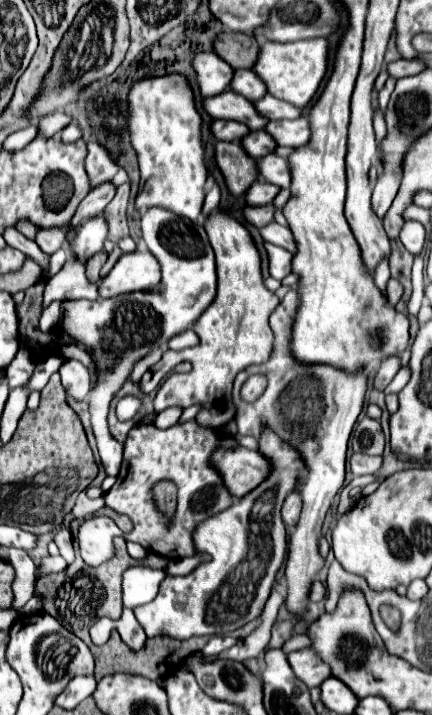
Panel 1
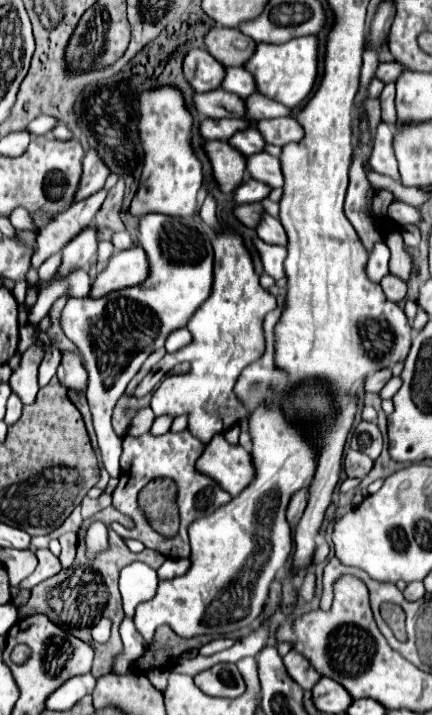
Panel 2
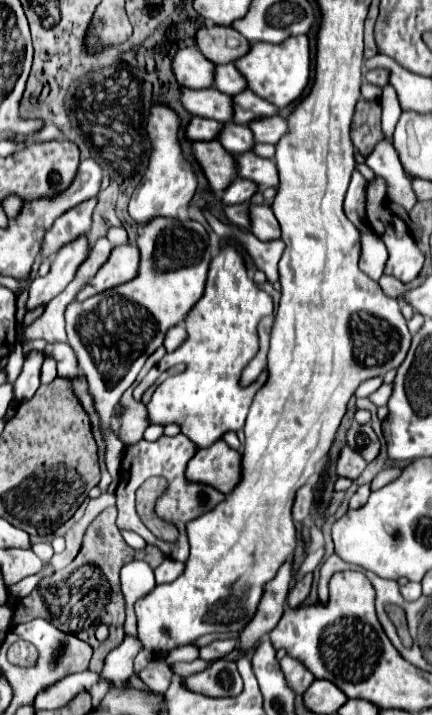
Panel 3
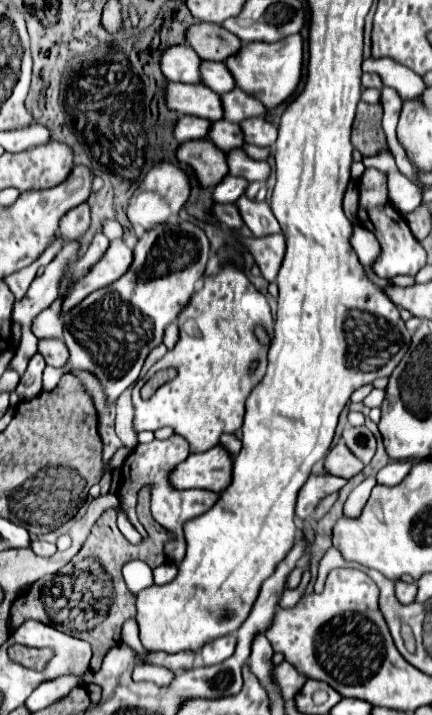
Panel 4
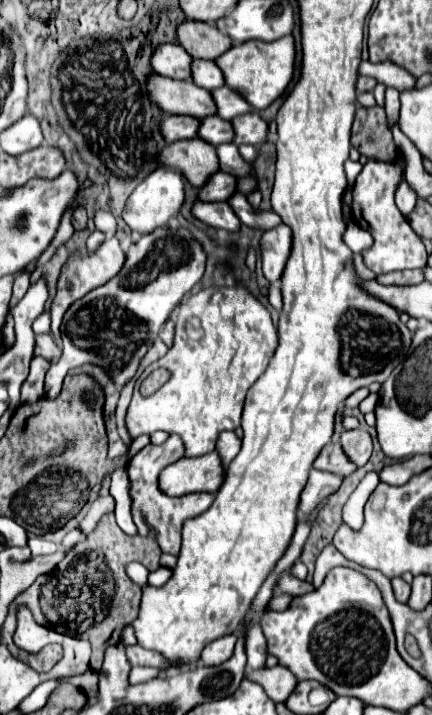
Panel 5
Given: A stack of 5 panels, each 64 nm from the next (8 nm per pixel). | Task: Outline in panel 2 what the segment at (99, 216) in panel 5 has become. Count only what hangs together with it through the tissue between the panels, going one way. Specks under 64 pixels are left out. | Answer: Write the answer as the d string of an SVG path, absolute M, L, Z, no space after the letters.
M116 232L116 234L112 236L112 244L114 244L116 252L122 252L122 250L128 250L128 248L134 246L128 232Z

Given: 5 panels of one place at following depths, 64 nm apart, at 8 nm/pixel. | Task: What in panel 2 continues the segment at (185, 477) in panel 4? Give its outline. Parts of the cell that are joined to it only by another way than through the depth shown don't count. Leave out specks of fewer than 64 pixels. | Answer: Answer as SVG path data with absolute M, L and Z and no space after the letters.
M216 434L204 456L200 456L198 464L200 472L210 474L218 484L236 498L242 490L246 490L256 478L256 466L252 462L252 454L242 446L228 444L222 434Z

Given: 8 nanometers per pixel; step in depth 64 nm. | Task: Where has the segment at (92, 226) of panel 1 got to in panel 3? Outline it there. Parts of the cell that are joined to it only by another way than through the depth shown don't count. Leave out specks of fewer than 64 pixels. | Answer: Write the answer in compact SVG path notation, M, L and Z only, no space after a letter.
M80 236L72 244L60 248L56 260L52 262L50 272L44 278L34 278L34 282L30 284L26 308L34 310L36 306L48 304L54 296L58 296L74 280L76 270L88 258L88 254L90 254L88 236Z

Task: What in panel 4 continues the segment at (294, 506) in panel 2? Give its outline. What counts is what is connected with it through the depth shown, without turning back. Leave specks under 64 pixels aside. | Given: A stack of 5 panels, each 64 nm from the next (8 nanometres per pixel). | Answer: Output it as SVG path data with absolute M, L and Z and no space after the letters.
M326 474L326 476L310 476L308 482L302 486L302 490L298 492L296 516L306 520L326 494L338 492L344 484L346 484L344 478L336 478L336 476L330 476L330 474Z

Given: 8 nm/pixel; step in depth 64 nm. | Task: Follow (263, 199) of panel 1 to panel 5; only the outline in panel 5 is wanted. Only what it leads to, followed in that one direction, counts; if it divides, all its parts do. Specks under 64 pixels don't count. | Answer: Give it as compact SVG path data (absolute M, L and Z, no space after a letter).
M216 172L204 190L200 190L200 200L204 202L228 202L236 194L238 180L226 172Z

